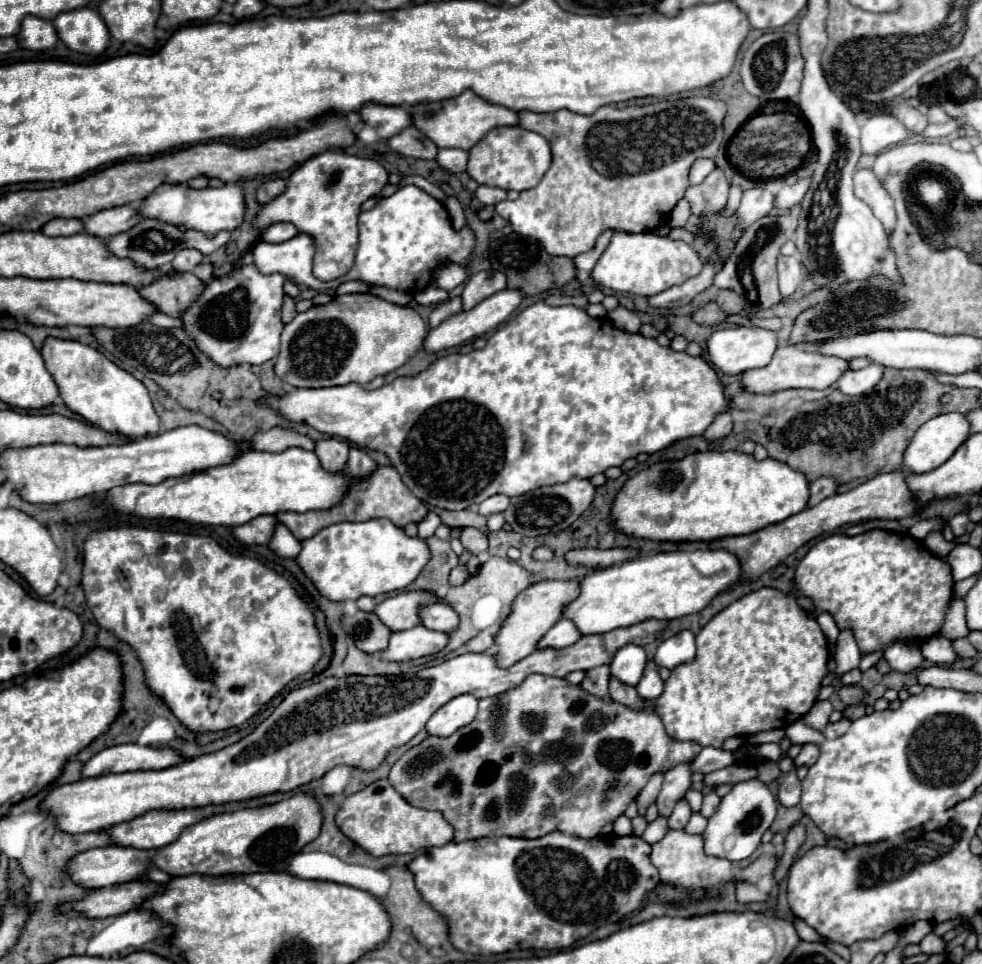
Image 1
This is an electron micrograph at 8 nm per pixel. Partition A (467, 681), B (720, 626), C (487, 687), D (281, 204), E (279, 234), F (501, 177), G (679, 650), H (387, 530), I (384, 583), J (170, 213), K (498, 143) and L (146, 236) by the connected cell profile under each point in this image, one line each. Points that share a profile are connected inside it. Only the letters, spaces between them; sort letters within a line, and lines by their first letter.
A C
B
D
E
F K
G
H I
J
L

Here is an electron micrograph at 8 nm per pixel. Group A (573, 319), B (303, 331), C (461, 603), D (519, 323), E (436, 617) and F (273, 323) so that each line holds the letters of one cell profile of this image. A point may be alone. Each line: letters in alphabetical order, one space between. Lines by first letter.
A D
B
C
E
F

